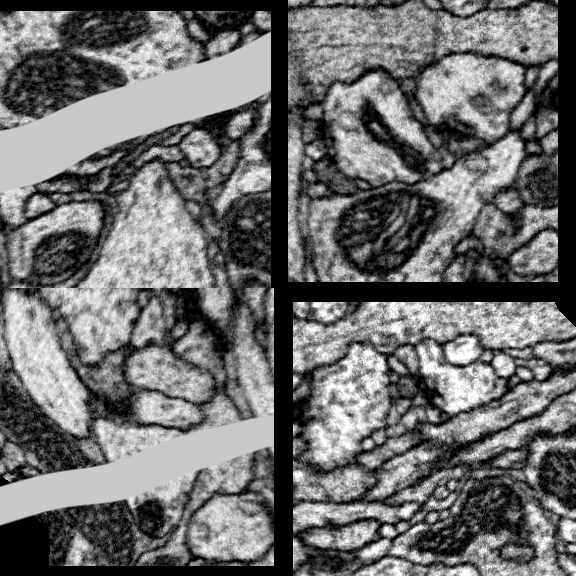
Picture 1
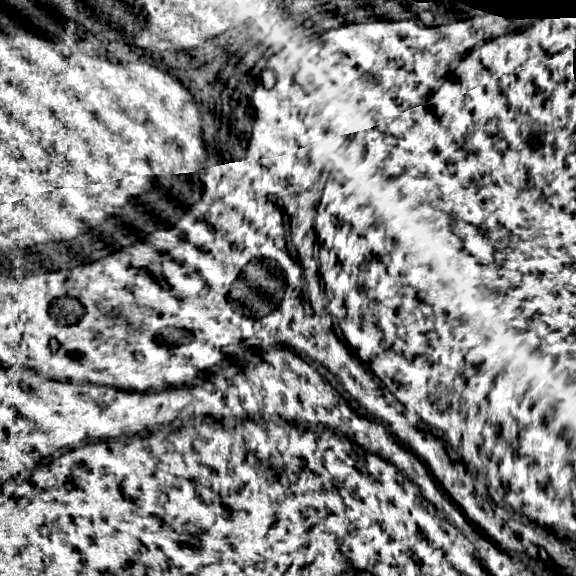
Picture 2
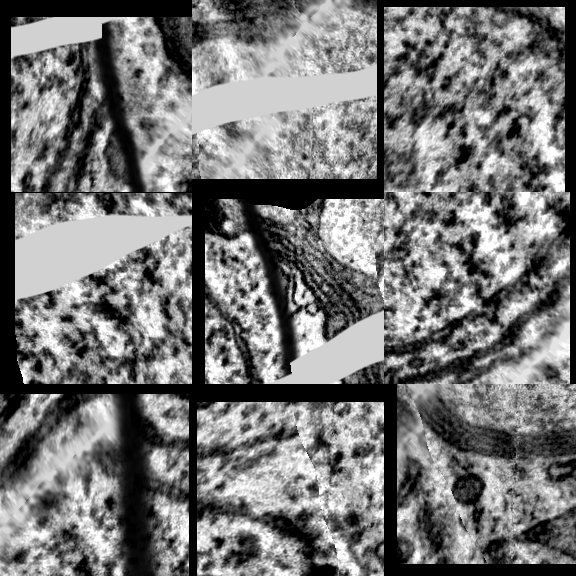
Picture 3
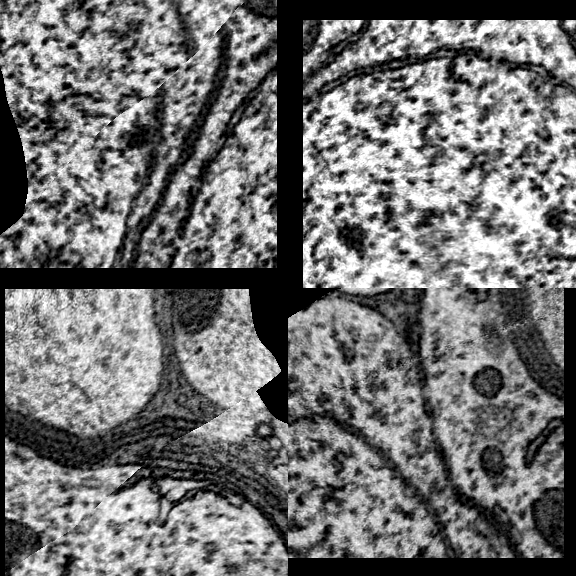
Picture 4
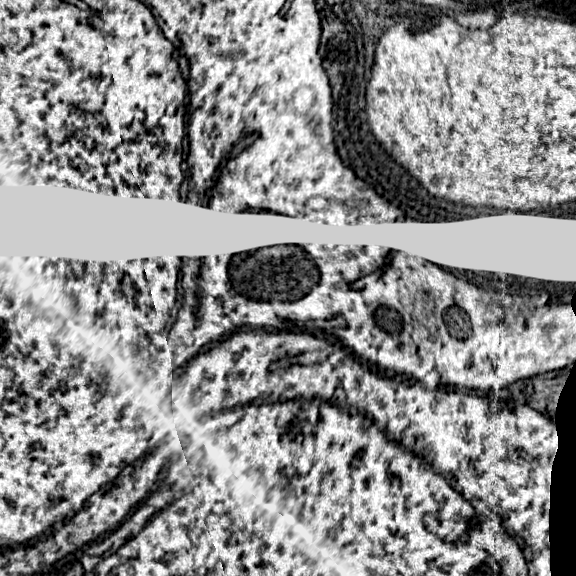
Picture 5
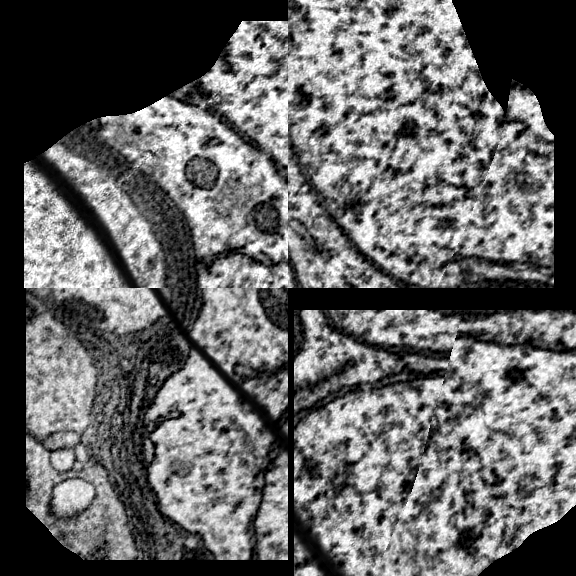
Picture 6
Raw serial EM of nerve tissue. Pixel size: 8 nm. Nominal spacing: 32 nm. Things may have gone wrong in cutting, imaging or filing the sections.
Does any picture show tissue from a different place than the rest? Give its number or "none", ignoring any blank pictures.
1

